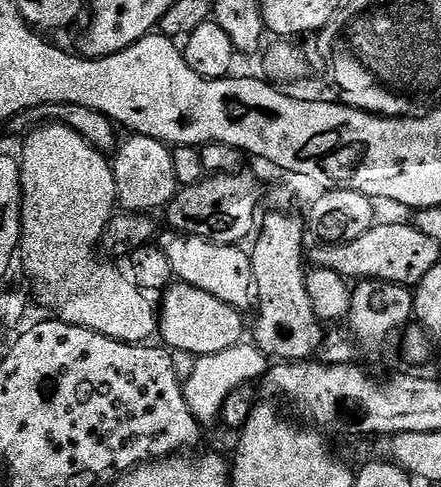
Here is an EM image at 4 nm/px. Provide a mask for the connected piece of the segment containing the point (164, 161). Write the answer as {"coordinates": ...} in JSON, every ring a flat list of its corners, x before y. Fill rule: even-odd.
{"coordinates":[[136,134,128,137,125,145,116,149,117,160,112,161,113,177,117,183,117,199,126,213,153,214,156,208,164,209,177,195,179,185,172,166,172,154,160,140]]}

